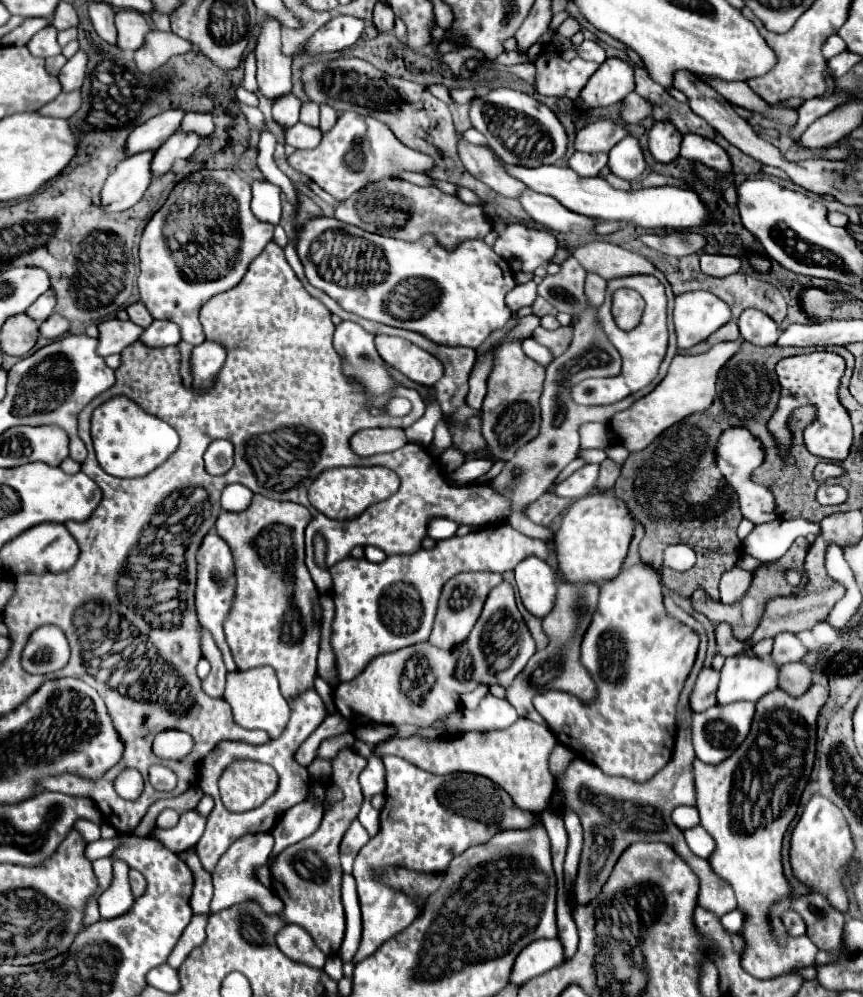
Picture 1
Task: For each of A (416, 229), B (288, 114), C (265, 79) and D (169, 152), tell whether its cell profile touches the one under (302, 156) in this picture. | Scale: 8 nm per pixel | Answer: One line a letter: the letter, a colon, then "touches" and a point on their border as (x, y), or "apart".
A: touches (365, 185)
B: apart
C: apart
D: apart

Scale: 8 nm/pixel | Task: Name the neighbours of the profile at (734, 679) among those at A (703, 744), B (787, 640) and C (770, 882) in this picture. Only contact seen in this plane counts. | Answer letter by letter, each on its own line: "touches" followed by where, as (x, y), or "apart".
A: touches (736, 701)
B: touches (774, 661)
C: touches (766, 693)

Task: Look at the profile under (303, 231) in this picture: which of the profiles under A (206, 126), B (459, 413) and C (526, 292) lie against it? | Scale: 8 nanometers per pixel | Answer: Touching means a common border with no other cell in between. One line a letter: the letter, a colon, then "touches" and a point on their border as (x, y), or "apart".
A: apart
B: touches (369, 319)
C: touches (505, 301)

